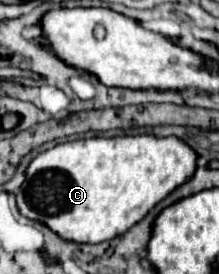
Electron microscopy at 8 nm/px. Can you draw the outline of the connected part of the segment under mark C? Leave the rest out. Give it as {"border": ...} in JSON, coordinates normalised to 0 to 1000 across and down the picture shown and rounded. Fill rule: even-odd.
{"border":[[[639,489],[639,496],[548,496],[548,504],[411,504],[411,511],[338,511],[338,518],[292,518],[292,526],[256,526],[247,540],[219,540],[201,555],[183,555],[137,599],[128,613],[110,620],[110,672],[100,672],[100,693],[110,693],[110,715],[137,730],[119,737],[137,752],[137,766],[100,766],[100,781],[137,803],[164,803],[201,825],[219,825],[247,854],[265,854],[283,876],[311,876],[311,883],[356,883],[356,891],[447,891],[447,883],[484,883],[484,876],[511,876],[530,861],[557,861],[575,839],[594,839],[621,810],[639,810],[731,730],[749,730],[795,686],[813,686],[822,672],[840,672],[858,650],[877,650],[895,620],[895,555],[849,533],[831,511],[776,496],[776,504],[712,504],[712,496],[685,496],[685,489]]]}

